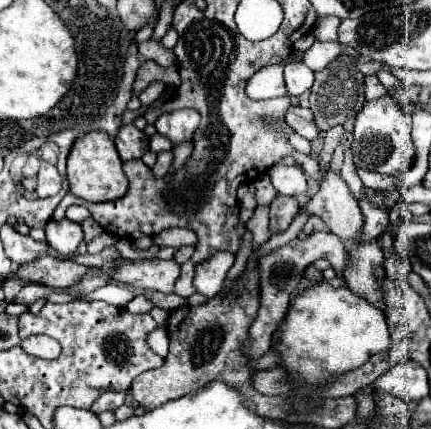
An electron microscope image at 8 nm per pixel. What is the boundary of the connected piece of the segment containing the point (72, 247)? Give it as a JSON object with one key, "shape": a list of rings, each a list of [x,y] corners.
{"shape":[[[64,218],[60,222],[50,220],[46,224],[46,242],[64,258],[78,254],[78,246],[82,240],[84,240],[84,230],[78,222]]]}

